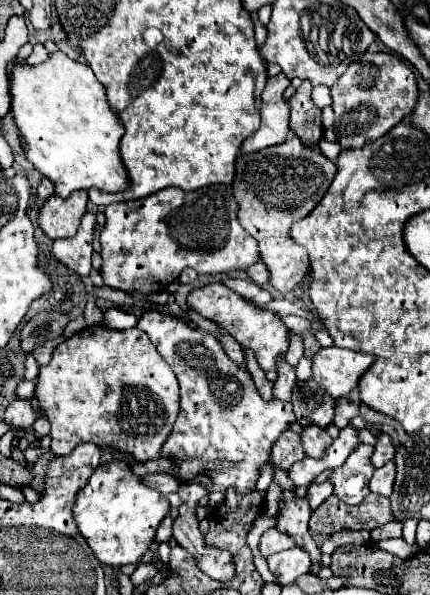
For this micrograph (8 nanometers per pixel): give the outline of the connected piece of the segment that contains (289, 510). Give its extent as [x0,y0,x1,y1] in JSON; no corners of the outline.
[275,469,321,563]

